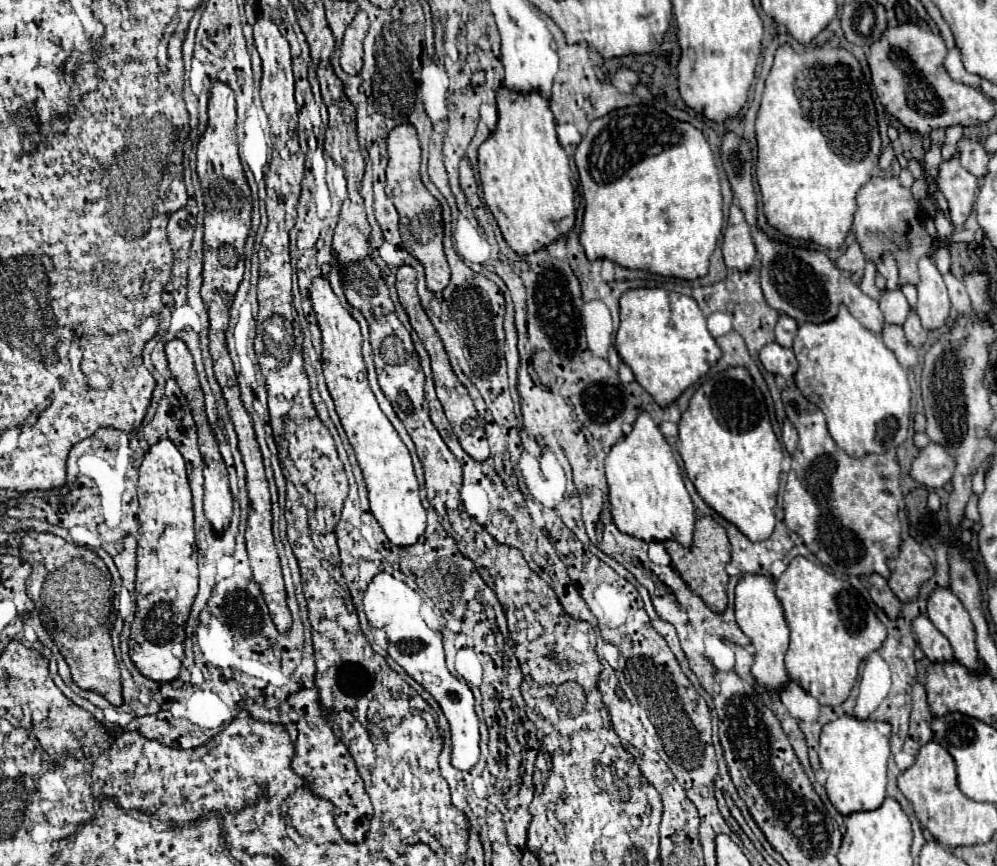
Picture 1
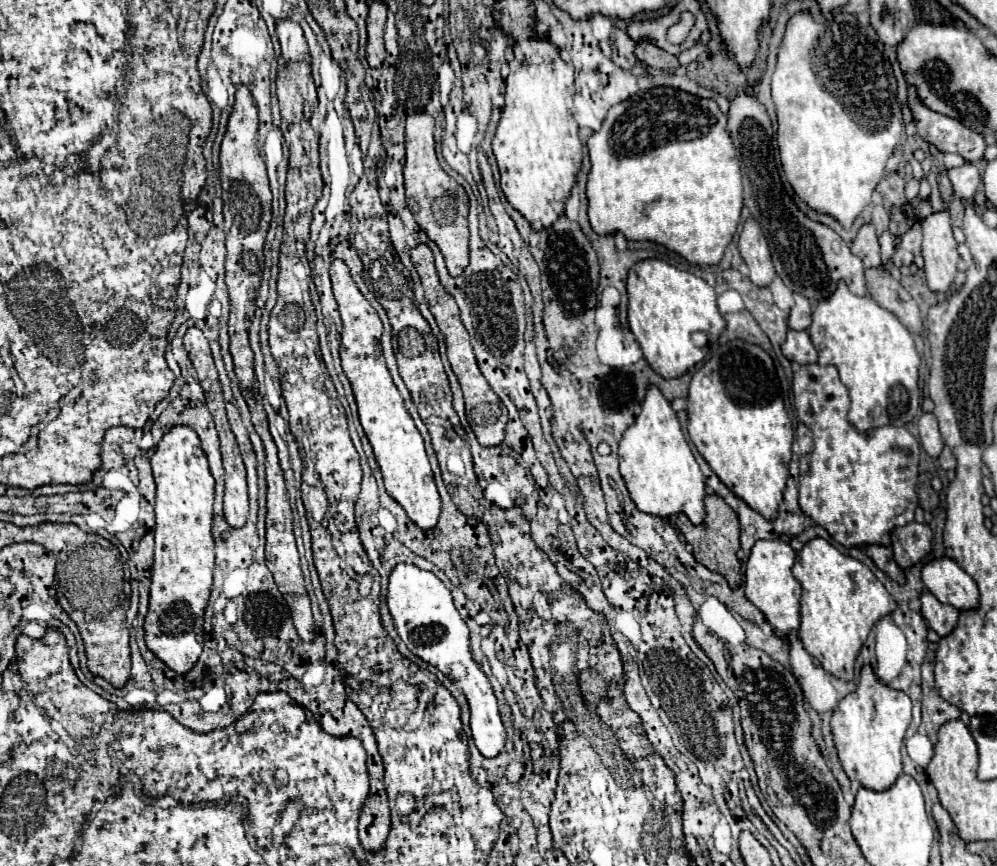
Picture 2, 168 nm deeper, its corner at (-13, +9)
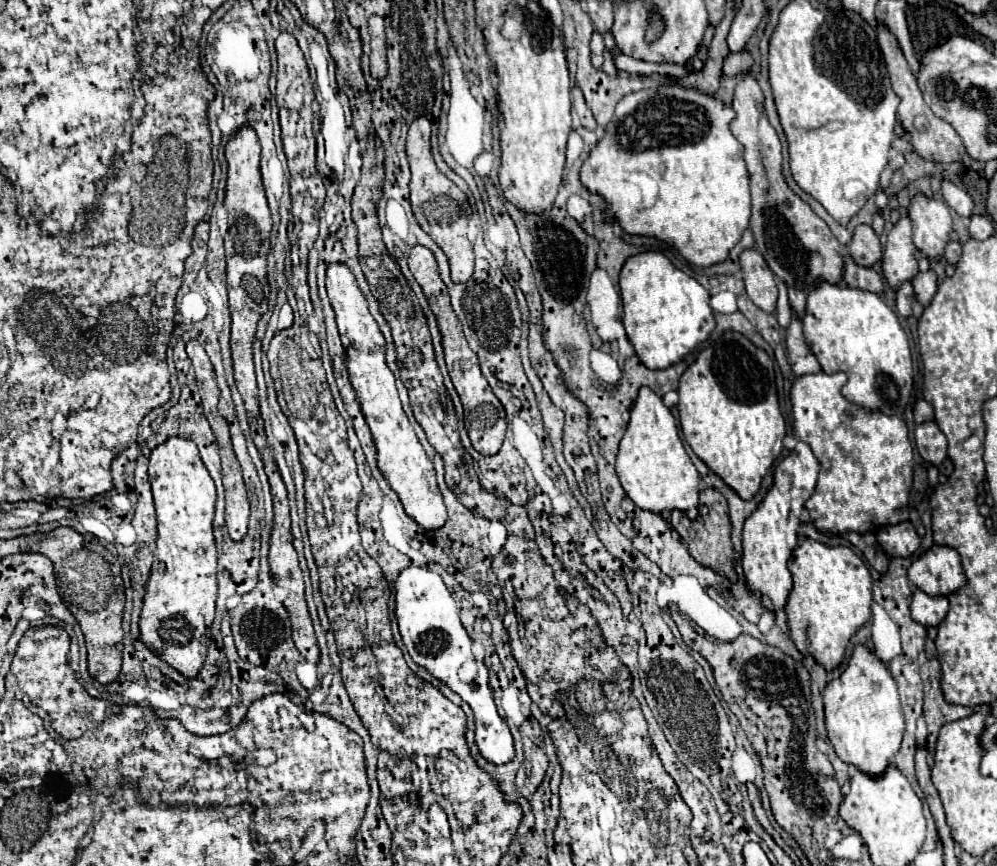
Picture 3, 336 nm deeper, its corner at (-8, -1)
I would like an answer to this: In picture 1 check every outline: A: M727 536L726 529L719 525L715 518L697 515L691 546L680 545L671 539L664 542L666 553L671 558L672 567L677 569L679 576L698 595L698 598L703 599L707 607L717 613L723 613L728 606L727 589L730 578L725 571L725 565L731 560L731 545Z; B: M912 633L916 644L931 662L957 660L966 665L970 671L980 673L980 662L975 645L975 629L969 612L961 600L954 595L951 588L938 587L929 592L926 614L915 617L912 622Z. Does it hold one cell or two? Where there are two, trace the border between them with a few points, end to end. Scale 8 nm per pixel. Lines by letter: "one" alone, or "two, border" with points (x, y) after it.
A: one
B: two, border (926, 614), (930, 622), (950, 644), (954, 659)

